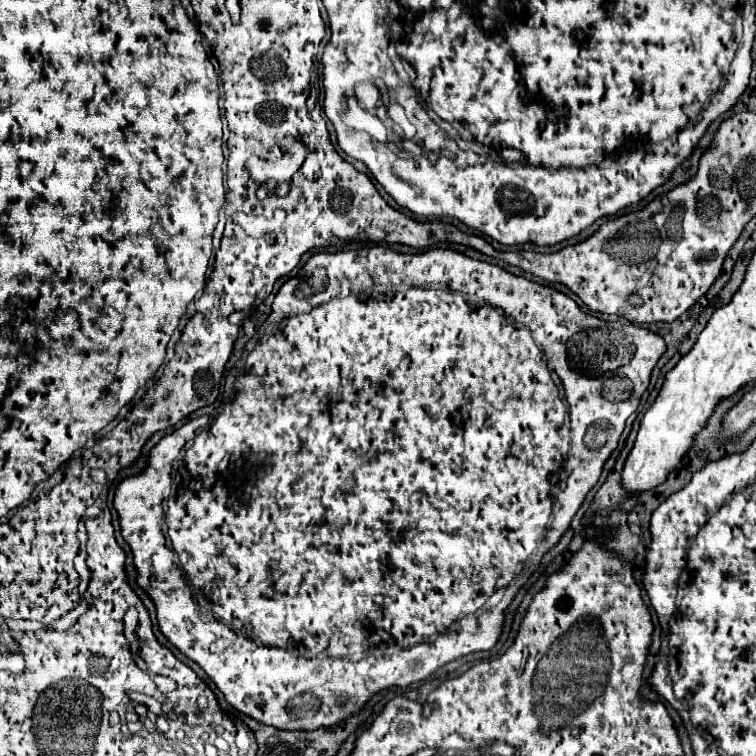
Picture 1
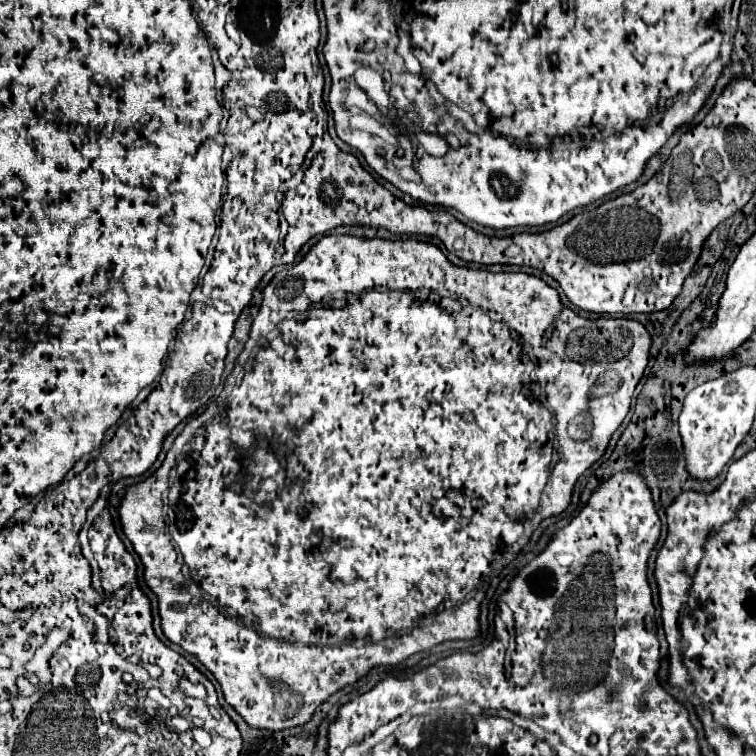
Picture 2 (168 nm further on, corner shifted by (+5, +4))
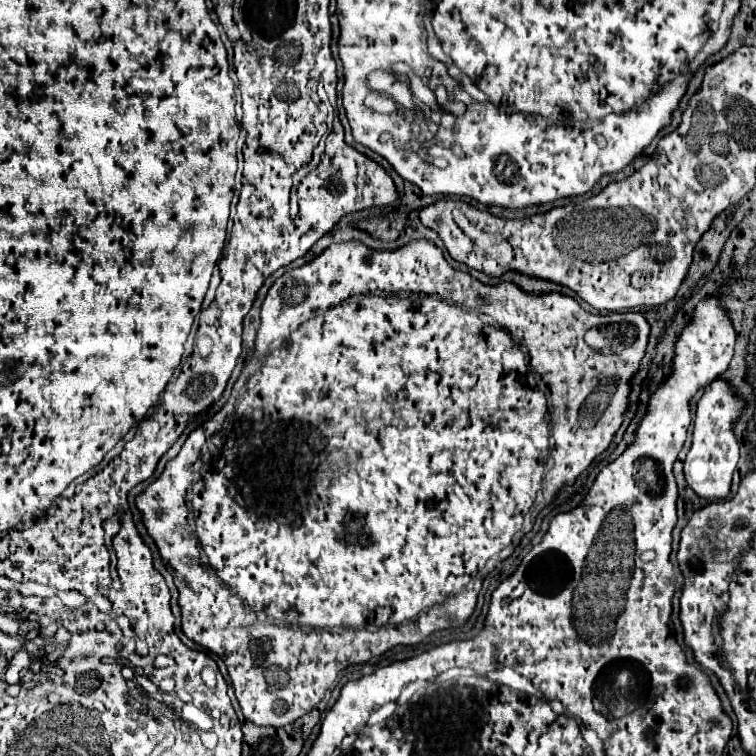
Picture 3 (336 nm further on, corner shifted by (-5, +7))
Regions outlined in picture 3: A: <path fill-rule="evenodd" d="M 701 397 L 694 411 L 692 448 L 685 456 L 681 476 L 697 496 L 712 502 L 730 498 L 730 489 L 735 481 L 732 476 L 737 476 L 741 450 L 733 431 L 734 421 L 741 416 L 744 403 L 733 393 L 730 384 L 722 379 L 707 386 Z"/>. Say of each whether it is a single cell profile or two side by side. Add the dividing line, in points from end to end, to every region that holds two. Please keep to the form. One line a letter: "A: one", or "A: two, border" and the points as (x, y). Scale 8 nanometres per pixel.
A: one

